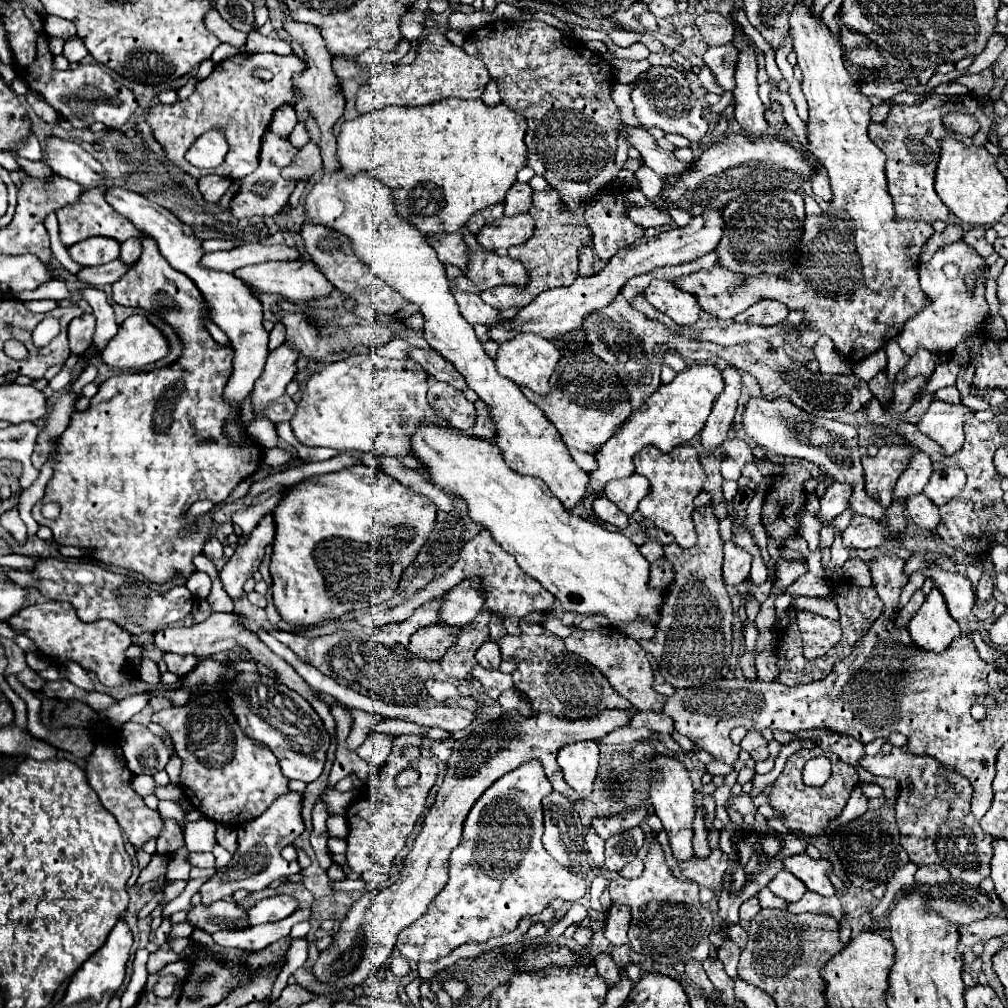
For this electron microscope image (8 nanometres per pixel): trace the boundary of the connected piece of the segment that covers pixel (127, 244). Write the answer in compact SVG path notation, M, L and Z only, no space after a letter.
M130 239L130 241L124 241L122 247L120 247L120 261L126 265L126 267L134 267L136 261L140 259L140 241L138 239Z

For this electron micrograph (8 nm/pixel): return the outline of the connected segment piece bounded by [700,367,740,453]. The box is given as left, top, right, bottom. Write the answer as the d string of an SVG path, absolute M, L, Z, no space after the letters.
M734 367L724 369L722 379L724 379L724 391L714 401L712 413L708 415L706 425L700 433L700 441L708 453L718 449L726 441L726 433L728 433L732 419L736 415L738 397L740 397L740 373L738 373L738 369L734 369Z

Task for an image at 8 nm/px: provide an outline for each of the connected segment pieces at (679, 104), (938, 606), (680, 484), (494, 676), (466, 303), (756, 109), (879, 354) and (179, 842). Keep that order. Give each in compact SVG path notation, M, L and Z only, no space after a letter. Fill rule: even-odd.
M650 67L648 71L648 77L650 77L650 85L654 85L654 99L656 101L662 101L664 105L660 107L640 107L640 85L632 91L632 103L634 103L634 109L636 109L636 117L640 119L640 123L648 129L648 127L660 127L664 129L666 133L676 133L676 135L682 135L686 137L688 141L692 143L698 143L708 131L708 121L704 119L704 113L702 113L702 103L696 99L696 95L692 93L690 89L690 83L688 79L672 69L672 67ZM656 77L656 79L654 79Z
M932 589L920 611L914 615L908 625L908 633L916 649L934 653L948 649L950 643L960 637L958 623L950 617L950 613L946 613L946 605L938 589Z
M680 445L678 449L670 453L662 453L660 449L646 447L638 457L634 457L636 473L644 475L650 481L650 495L638 505L638 511L644 519L650 519L658 529L664 529L666 533L674 535L676 543L682 549L690 549L690 545L696 543L696 533L692 525L692 511L694 511L694 499L700 495L706 471L700 463L700 453L692 445Z
M476 665L472 670L472 675L486 691L490 691L490 689L506 691L506 689L514 687L512 685L512 675L500 673L500 671L494 671L494 669L485 669L482 665Z
M452 283L452 293L456 297L456 303L460 305L460 313L462 317L466 317L468 323L484 323L484 325L494 325L494 323L502 323L498 321L498 311L496 309L490 309L480 297L474 297L474 295L468 295L464 291L458 291L456 285Z
M734 33L730 41L736 51L738 51L738 61L736 61L736 73L734 73L734 117L742 125L742 129L748 135L762 135L768 131L768 123L764 119L764 103L758 97L758 61L756 61L756 51L752 45L748 45L748 35L746 33Z
M884 349L872 353L870 357L862 359L856 367L854 367L854 375L862 381L870 381L874 375L878 375L880 371L884 371Z
M163 820L163 831L156 841L158 853L174 852L185 846L182 828L174 820Z

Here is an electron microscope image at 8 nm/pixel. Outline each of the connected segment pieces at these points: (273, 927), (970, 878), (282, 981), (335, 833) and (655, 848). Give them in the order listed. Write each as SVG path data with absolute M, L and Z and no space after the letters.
M298 909L290 917L278 921L278 923L262 923L262 925L254 925L244 931L218 931L212 935L212 939L220 947L238 947L238 949L246 949L246 951L260 951L266 945L272 945L274 941L286 937L290 933L292 925L296 925L300 921L308 921L308 919L310 919L310 909Z
M894 747L890 755L866 755L862 767L872 775L898 779L900 797L896 799L896 823L900 829L900 843L912 863L942 865L954 879L972 885L978 885L990 875L990 861L994 855L992 837L982 833L982 827L970 813L973 789L966 777L946 773L934 757L904 753L900 747Z
M306 937L298 938L292 941L287 956L286 964L282 969L282 973L278 975L274 989L267 997L271 1003L274 1003L280 997L282 989L286 987L289 977L298 969L302 967L308 958L308 940Z
M330 815L328 817L328 831L330 837L346 837L348 835L348 823L342 815Z
M654 839L644 857L644 873L638 879L616 877L608 883L610 899L618 905L628 905L632 911L630 947L658 965L674 965L680 961L704 961L710 955L712 943L708 935L714 931L714 915L702 907L698 899L698 883L680 881L666 867L664 851Z

